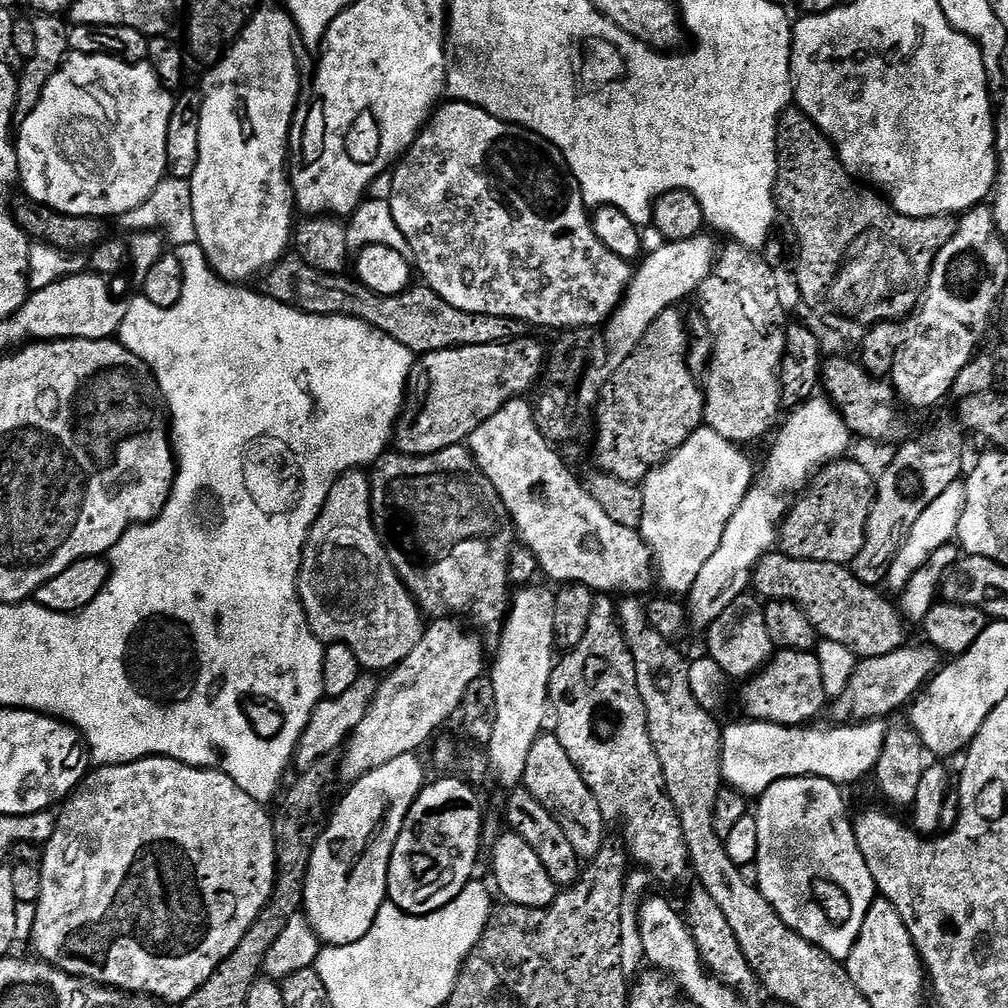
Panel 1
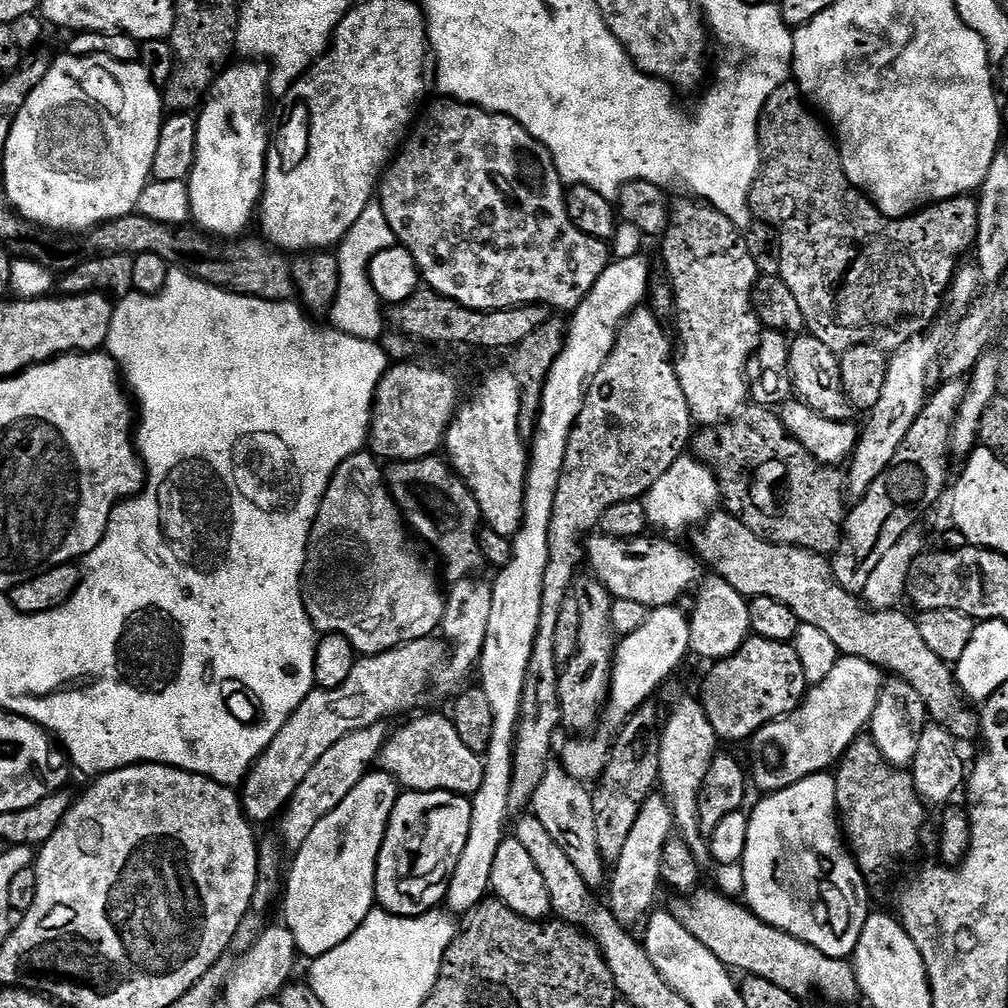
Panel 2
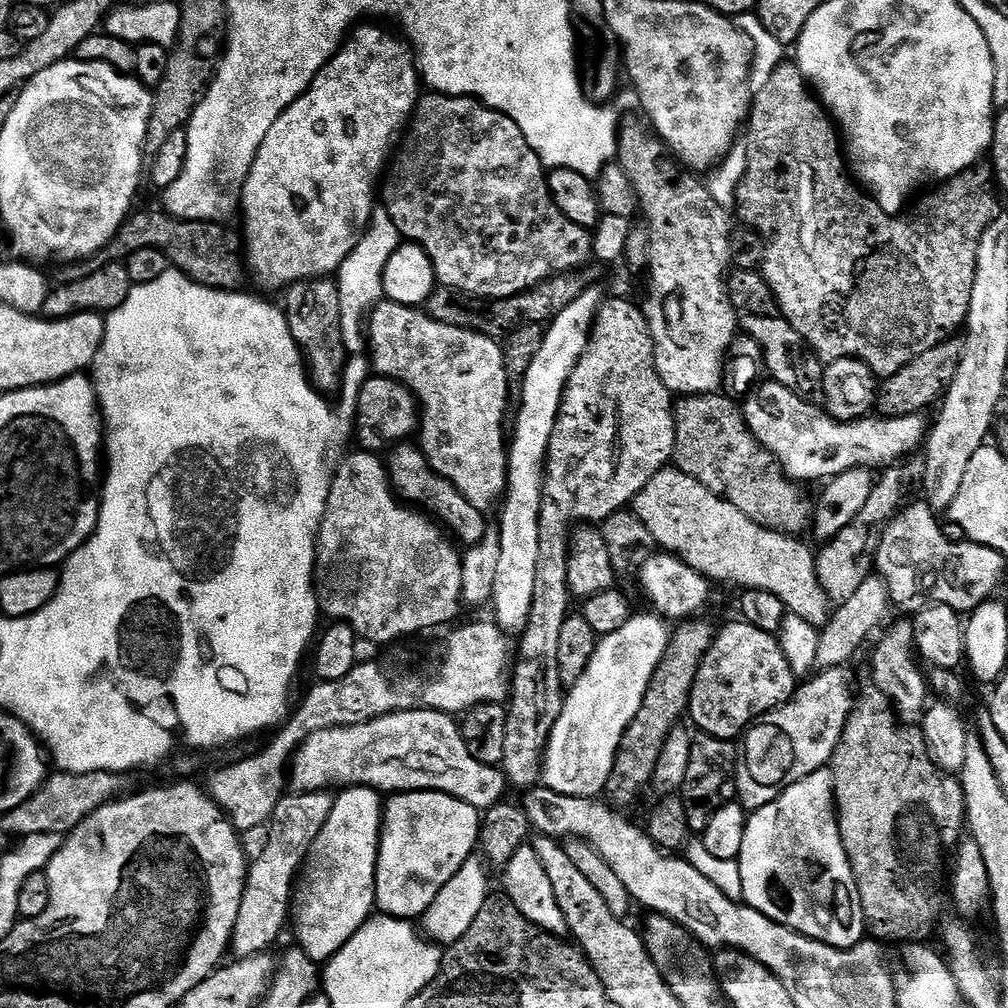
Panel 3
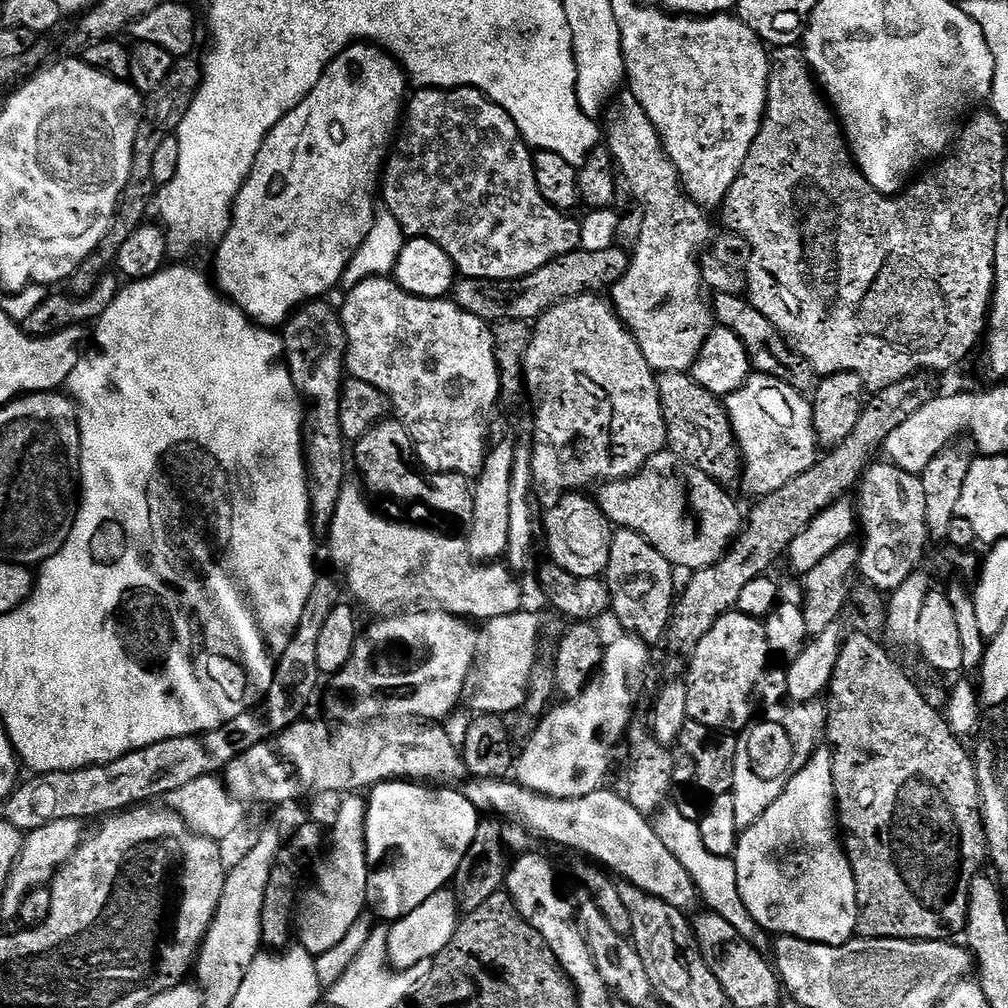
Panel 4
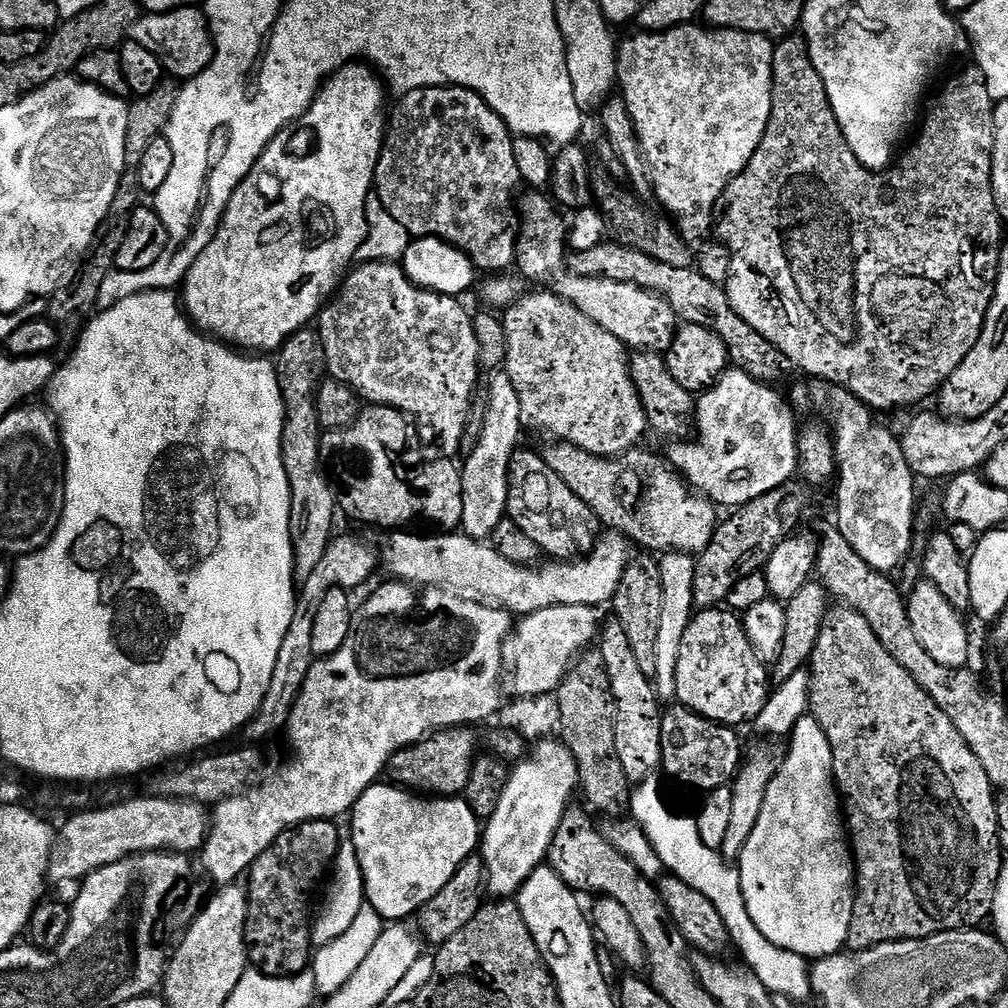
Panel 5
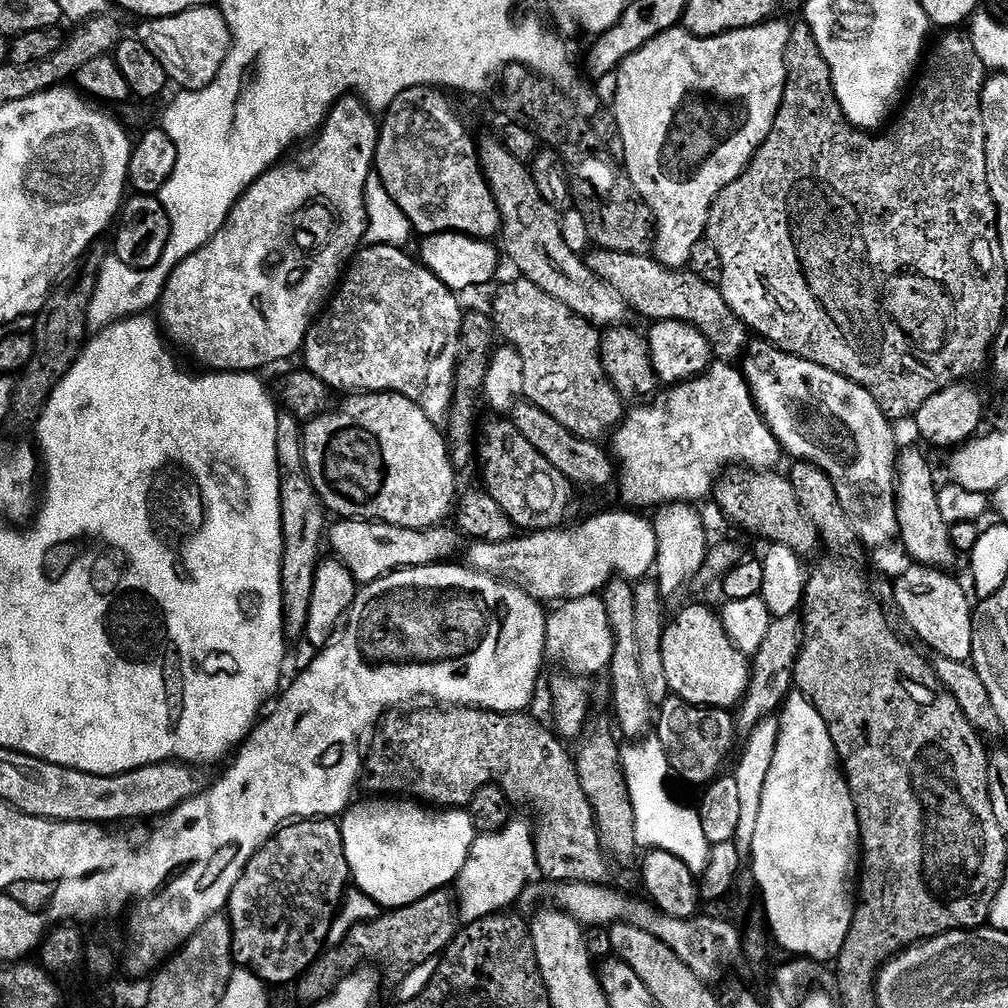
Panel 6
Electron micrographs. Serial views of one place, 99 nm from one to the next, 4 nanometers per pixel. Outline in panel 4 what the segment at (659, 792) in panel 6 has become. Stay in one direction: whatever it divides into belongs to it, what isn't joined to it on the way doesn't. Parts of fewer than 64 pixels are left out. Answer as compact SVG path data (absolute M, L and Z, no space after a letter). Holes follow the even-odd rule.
M665 807L655 817L654 827L658 838L662 838L666 850L670 850L674 854L674 858L678 858L678 862L682 862L686 874L690 874L690 878L696 884L699 899L705 900L711 911L726 918L726 922L730 922L730 926L734 926L734 930L738 930L738 934L742 938L746 938L757 946L763 945L766 933L760 925L754 922L754 918L746 910L746 906L742 902L742 894L738 890L735 859L710 854L710 850L706 850L706 846L702 842L699 823L695 819L691 820L690 817L683 816L676 808Z

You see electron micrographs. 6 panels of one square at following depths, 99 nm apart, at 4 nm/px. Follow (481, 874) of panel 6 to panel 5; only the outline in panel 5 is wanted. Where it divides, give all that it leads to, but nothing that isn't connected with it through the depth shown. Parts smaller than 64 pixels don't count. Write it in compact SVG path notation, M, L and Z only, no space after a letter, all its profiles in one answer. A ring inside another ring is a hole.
M554 738L541 739L535 746L537 747L532 754L530 752L511 769L498 808L482 828L482 859L484 870L488 873L486 886L489 893L496 898L515 897L525 884L526 878L543 865L553 836L569 807L568 800L579 787L580 772L576 759L563 741Z

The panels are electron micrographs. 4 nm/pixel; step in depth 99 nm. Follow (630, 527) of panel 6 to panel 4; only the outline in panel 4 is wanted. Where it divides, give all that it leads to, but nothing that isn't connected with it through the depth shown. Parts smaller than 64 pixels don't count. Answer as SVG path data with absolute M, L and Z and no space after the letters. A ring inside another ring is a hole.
M345 483L338 494L338 506L334 509L334 518L328 527L326 539L328 556L332 559L333 566L344 575L343 587L346 592L348 587L349 594L353 596L351 599L357 605L360 603L366 611L373 612L371 615L376 618L415 606L420 610L449 612L451 616L467 618L472 622L487 622L521 611L520 588L508 577L509 569L503 563L474 562L463 539L455 540L452 536L443 536L428 528L407 528L404 524L395 524L394 521L379 516L368 505L369 497L362 491L361 485L356 484Z

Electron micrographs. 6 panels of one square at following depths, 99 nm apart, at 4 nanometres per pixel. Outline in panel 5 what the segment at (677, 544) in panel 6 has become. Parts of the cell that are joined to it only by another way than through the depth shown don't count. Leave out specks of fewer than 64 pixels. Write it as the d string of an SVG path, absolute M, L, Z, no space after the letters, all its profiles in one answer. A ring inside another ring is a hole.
M681 552L665 553L659 561L662 574L663 602L661 628L658 629L657 657L655 659L655 689L661 701L675 699L677 694L677 664L681 653L682 637L692 621L695 611L693 586L696 577L696 560L693 555Z

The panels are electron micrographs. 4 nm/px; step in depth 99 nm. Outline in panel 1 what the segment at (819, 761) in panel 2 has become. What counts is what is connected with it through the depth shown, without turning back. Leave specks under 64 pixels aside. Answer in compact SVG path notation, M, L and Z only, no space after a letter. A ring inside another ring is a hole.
M905 646L890 654L882 654L878 658L861 659L852 671L852 677L843 694L835 697L831 705L832 716L836 719L833 721L863 722L888 718L891 712L898 711L903 704L911 705L942 667L941 653L931 646L923 647Z

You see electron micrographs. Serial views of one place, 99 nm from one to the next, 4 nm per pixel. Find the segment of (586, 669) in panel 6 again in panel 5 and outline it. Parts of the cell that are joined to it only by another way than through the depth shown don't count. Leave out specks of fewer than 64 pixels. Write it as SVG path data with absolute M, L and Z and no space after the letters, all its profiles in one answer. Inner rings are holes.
M559 604L546 610L531 612L515 625L506 644L506 664L512 667L512 688L517 697L555 692L564 681L564 673L574 661L597 639L596 608L583 604Z

